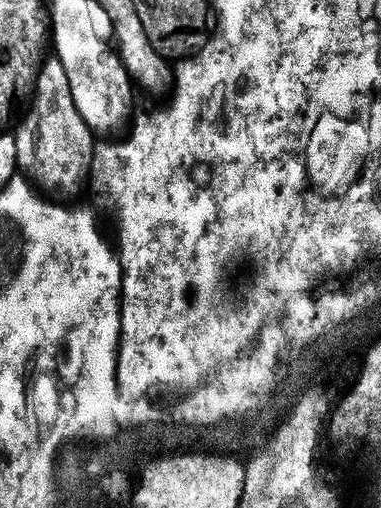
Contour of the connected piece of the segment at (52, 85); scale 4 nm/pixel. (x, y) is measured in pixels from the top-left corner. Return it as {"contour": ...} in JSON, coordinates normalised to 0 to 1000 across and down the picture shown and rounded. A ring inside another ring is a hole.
{"contour":[[[155,120],[118,122],[100,157],[102,169],[126,177],[126,195],[136,205],[115,219],[115,228],[105,234],[105,260],[94,266],[94,352],[118,378],[139,376],[147,384],[199,384],[231,360],[231,343],[247,337],[247,323],[257,313],[255,268],[241,258],[236,246],[218,234],[215,222],[197,207],[197,195],[186,183],[186,169],[178,165],[176,144],[168,142],[165,128]]]}

